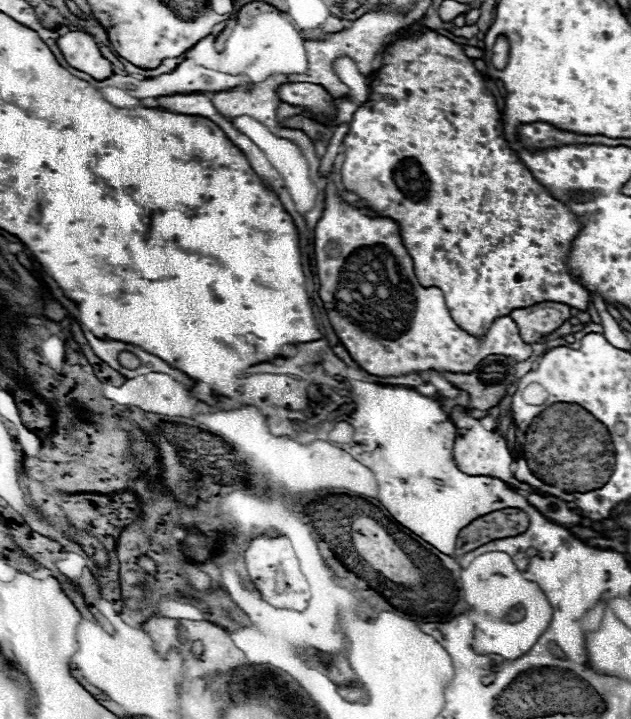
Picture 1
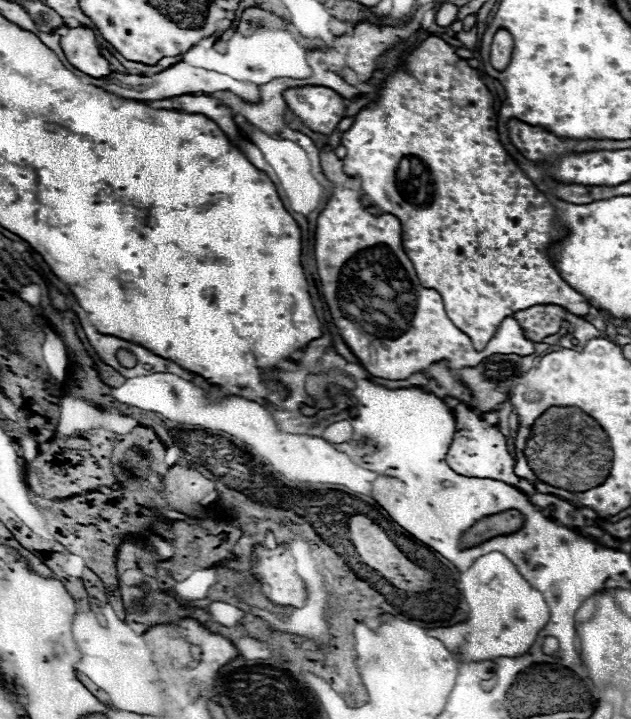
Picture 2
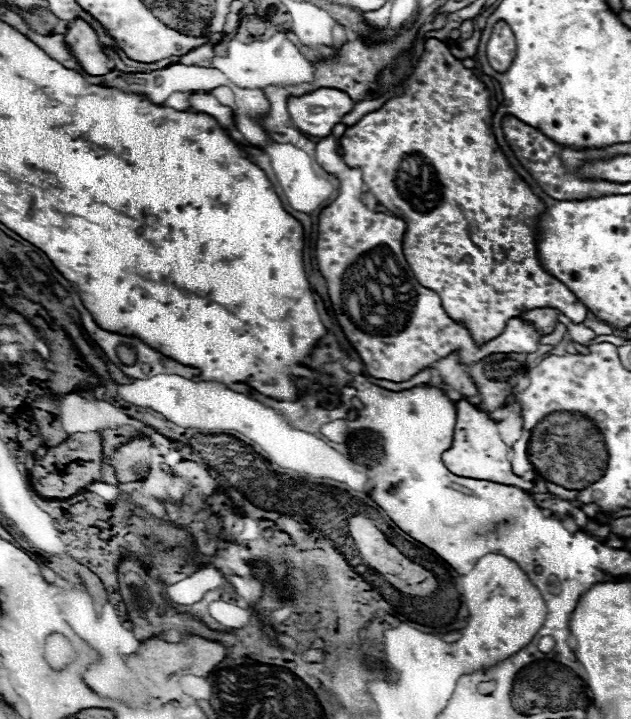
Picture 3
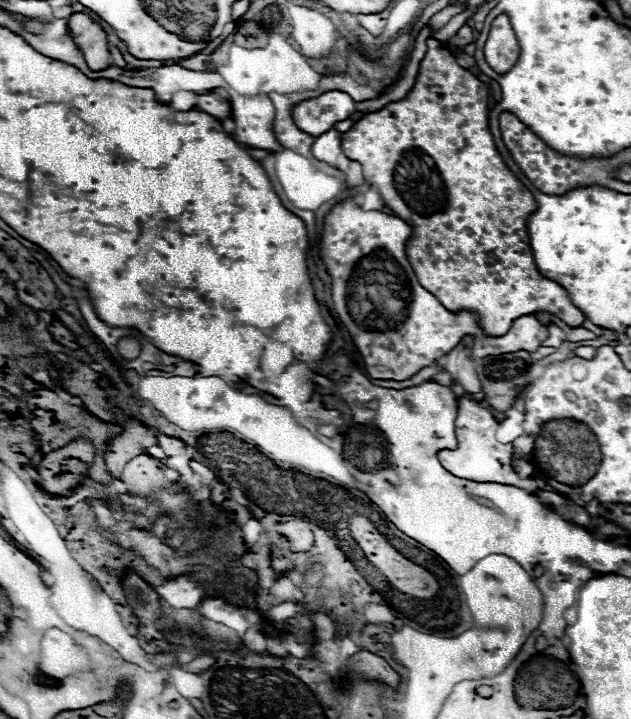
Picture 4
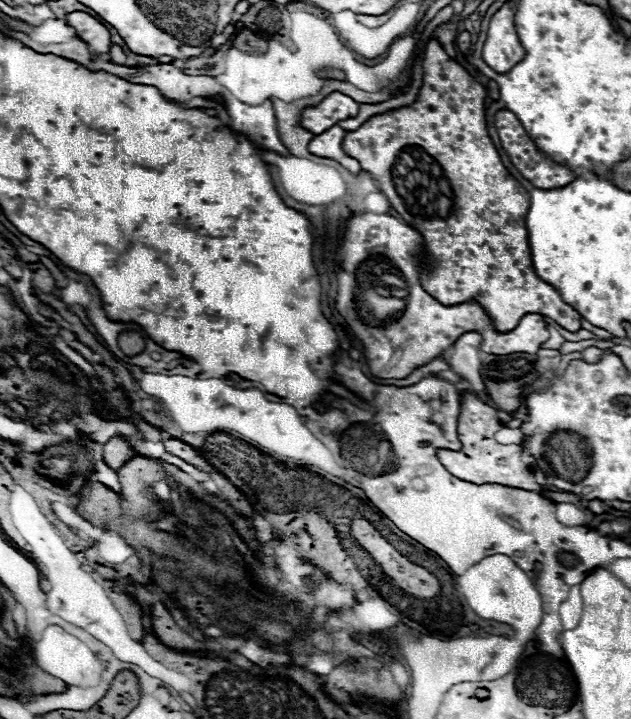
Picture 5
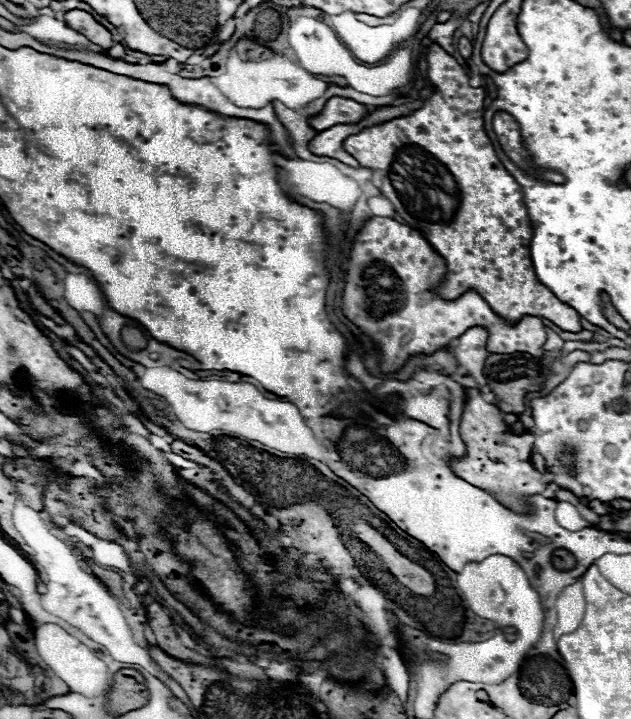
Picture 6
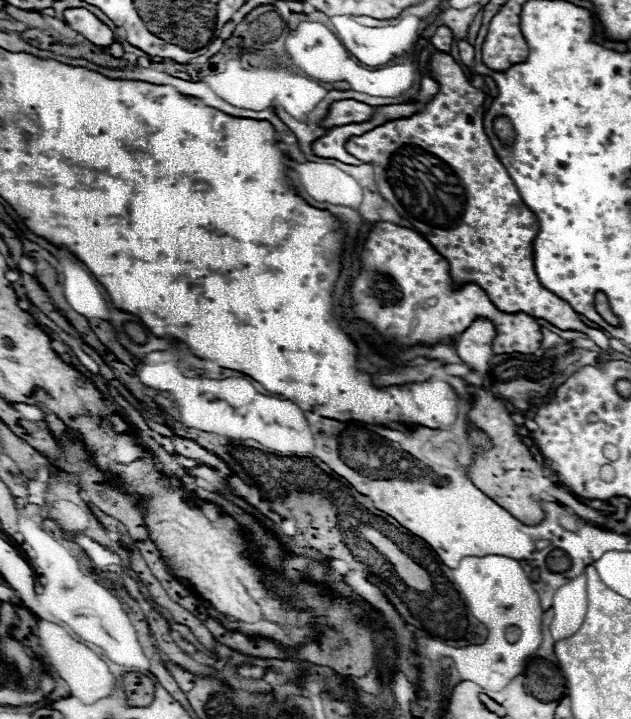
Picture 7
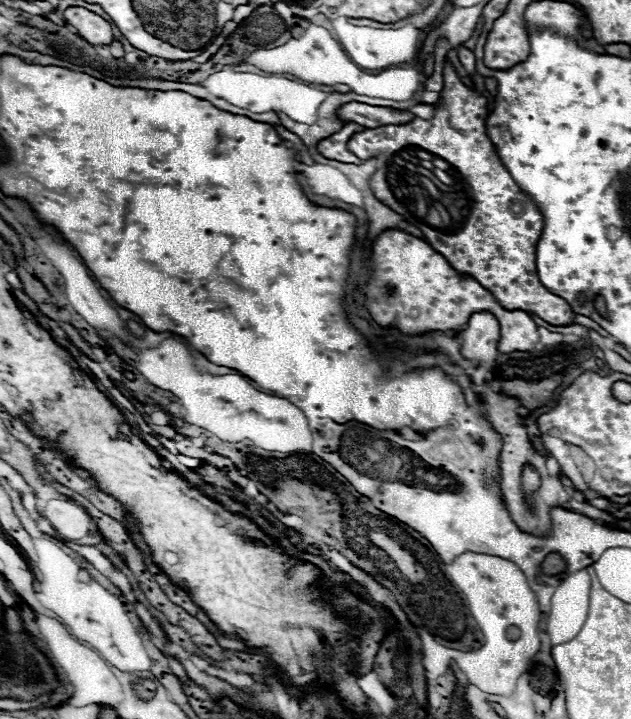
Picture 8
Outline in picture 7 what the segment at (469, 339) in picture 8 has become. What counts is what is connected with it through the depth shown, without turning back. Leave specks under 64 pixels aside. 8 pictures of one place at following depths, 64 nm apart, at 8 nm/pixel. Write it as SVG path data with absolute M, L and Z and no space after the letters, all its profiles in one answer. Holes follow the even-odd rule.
M476 320L460 336L456 336L456 354L472 370L484 370L488 360L494 356L492 338L496 336L494 326L488 320Z

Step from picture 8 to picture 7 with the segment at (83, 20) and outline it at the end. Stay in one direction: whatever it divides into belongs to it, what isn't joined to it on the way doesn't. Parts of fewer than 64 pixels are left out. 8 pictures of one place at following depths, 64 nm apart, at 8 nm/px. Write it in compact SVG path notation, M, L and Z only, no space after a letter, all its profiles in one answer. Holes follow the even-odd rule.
M68 8L64 12L64 22L76 30L78 34L82 34L88 42L96 44L96 46L110 46L114 42L114 34L112 30L102 24L92 12L88 12L86 8Z

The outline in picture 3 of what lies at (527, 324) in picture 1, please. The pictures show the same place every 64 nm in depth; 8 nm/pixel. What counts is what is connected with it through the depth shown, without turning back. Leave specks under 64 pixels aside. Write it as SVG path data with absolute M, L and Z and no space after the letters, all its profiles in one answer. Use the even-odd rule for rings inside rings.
M534 308L534 310L522 312L520 318L526 320L528 324L532 324L540 336L546 336L556 328L558 314L560 312L556 308Z

